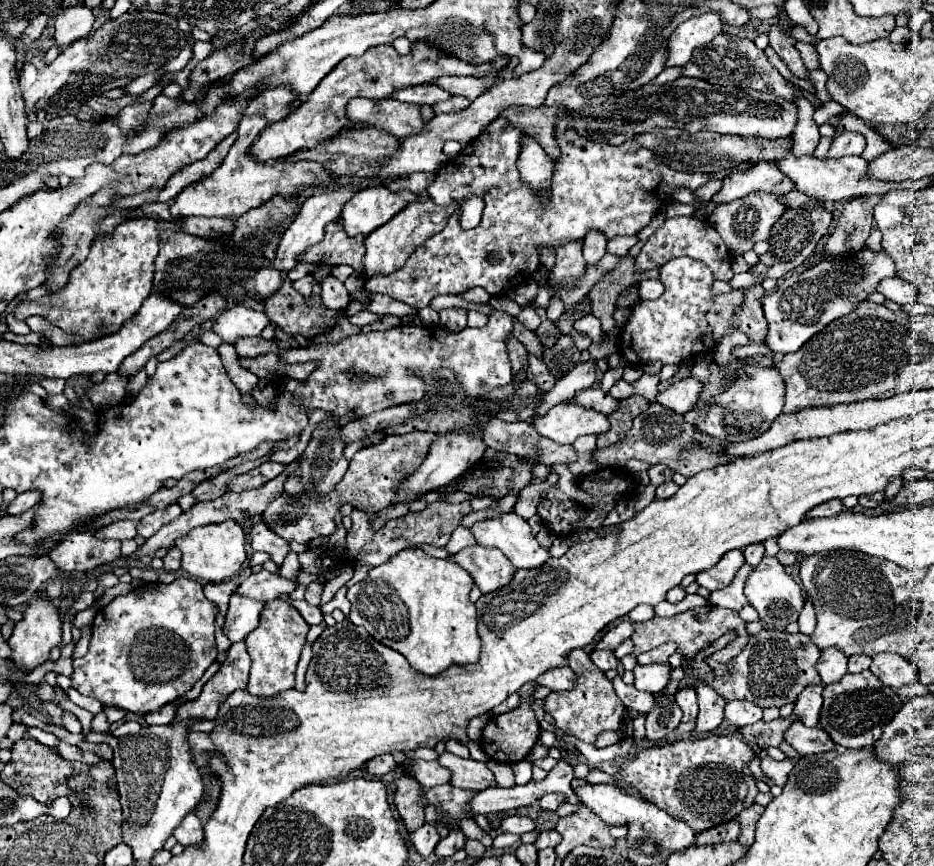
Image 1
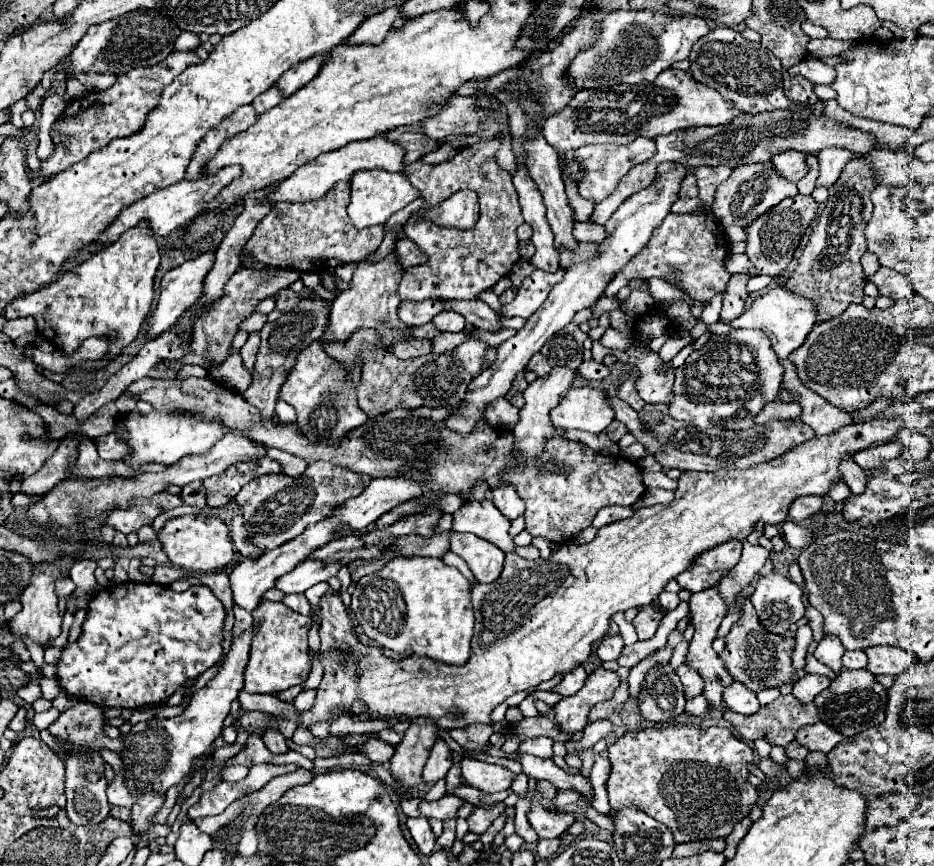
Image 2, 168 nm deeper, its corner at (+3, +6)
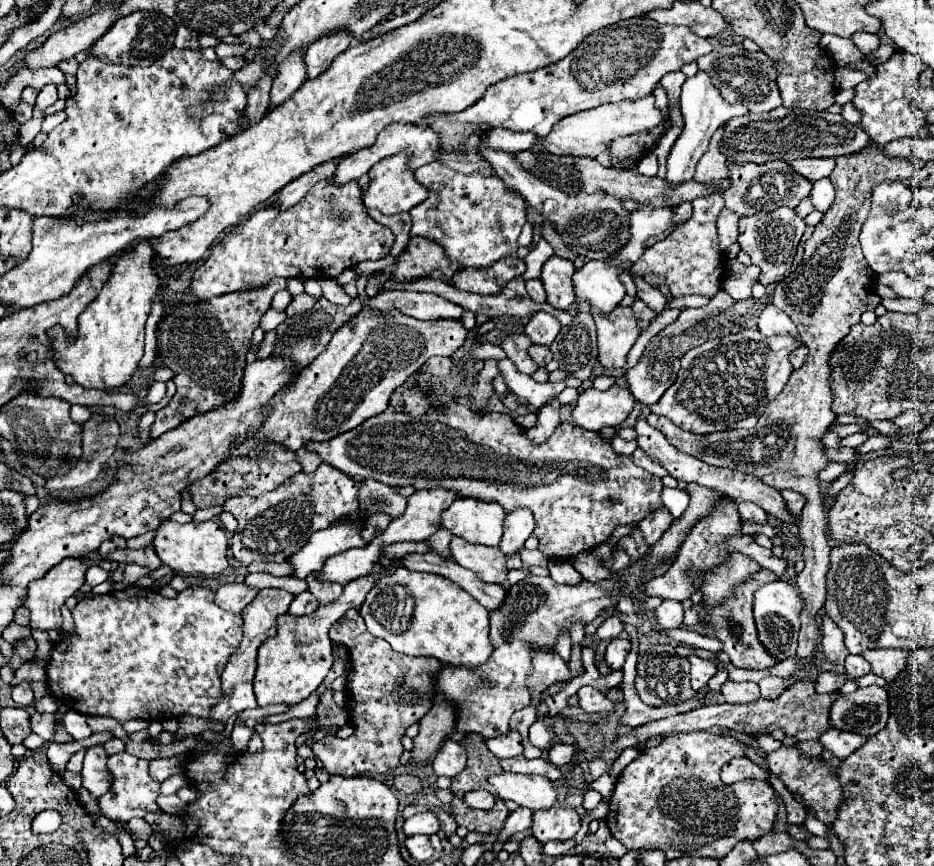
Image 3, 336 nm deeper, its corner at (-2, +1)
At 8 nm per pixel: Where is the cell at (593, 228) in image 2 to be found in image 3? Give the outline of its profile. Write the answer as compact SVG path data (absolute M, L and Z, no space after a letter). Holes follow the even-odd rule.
M541 238L540 241L538 241L538 245L536 245L536 249L530 251L528 257L524 259L524 261L526 261L526 273L522 275L522 279L528 281L528 279L532 279L532 277L538 277L542 265L544 265L552 255L552 247L544 238Z

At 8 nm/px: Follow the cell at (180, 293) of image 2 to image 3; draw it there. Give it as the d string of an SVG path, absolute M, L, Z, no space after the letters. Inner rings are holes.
M320 181L308 191L308 195L300 203L296 203L288 211L278 211L274 205L268 205L256 211L248 221L228 231L224 239L214 247L214 253L194 271L194 277L190 279L190 293L194 299L206 301L216 295L266 285L272 277L336 279L344 269L354 267L360 261L378 261L386 257L392 245L394 245L394 233L388 227L376 223L366 213L358 181L350 181L348 185L332 185L330 181Z

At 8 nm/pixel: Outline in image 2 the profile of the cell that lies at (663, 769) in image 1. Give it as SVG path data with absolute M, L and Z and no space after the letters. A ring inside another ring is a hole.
M667 726L623 734L609 746L611 776L607 780L611 812L639 808L671 828L677 844L727 838L731 828L749 816L757 788L749 784L753 750L729 728Z

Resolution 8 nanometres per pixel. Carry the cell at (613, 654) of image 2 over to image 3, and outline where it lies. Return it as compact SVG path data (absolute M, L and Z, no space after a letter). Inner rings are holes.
M616 637L608 643L606 653L604 653L604 661L612 667L612 669L622 669L624 659L628 655L630 649L630 641L626 637Z

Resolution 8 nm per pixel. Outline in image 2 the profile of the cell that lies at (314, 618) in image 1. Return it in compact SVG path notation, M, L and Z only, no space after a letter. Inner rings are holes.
M287 594L287 596L283 598L283 604L289 606L291 610L299 612L299 614L305 614L305 616L309 614L309 602L307 602L305 594Z

